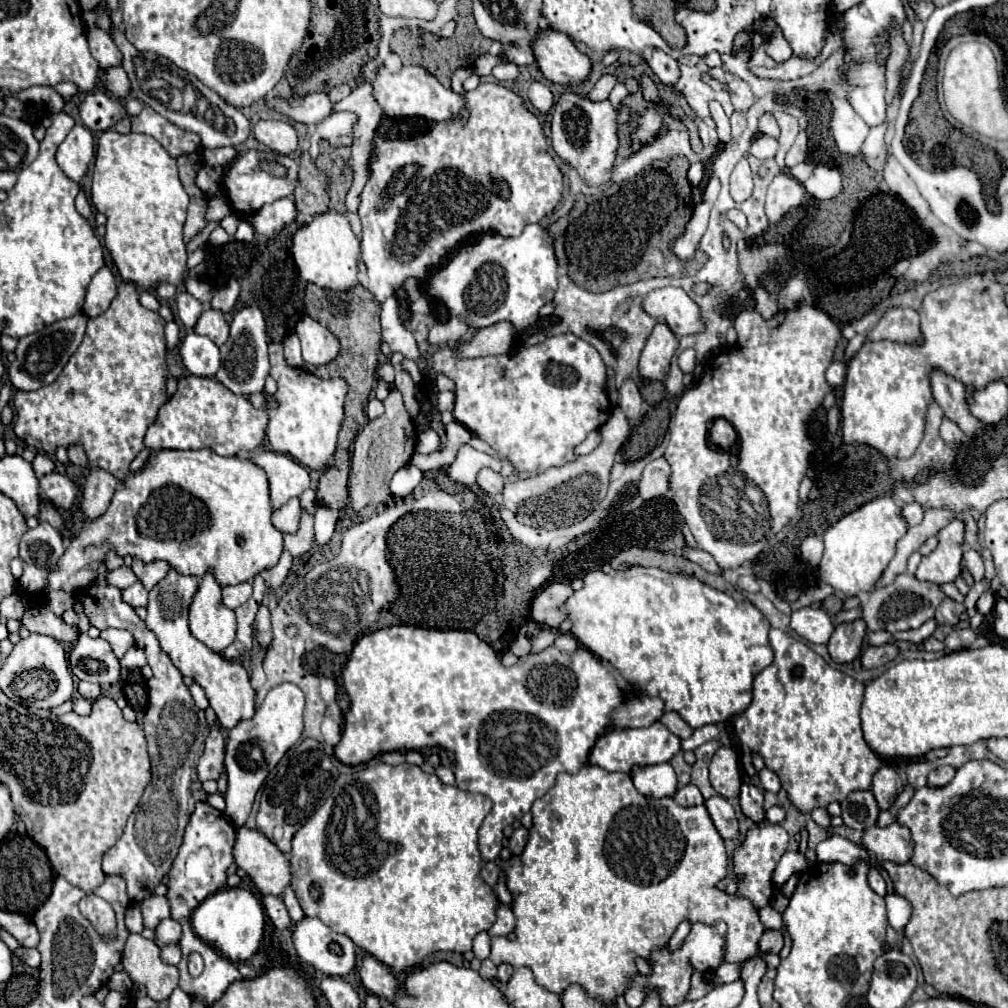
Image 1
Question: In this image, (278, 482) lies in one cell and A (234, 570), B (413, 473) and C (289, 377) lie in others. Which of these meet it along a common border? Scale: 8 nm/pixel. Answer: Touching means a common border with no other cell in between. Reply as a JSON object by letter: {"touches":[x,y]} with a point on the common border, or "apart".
{"A":{"touches":[266,478]},"B":"apart","C":{"touches":[290,456]}}

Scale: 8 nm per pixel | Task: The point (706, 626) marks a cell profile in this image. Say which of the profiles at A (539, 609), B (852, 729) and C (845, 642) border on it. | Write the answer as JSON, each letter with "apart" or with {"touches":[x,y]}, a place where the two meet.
{"A":{"touches":[563,605]},"B":{"touches":[758,674]},"C":"apart"}

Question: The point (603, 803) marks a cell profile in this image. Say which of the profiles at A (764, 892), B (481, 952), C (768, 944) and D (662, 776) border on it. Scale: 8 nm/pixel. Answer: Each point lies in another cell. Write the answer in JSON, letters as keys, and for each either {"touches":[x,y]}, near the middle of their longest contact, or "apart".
{"A":{"touches":[749,899]},"B":{"touches":[489,947]},"C":{"touches":[758,940]},"D":{"touches":[645,794]}}

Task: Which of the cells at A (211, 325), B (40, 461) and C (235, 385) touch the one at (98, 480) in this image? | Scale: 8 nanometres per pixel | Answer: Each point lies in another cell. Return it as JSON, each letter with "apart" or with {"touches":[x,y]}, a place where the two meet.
{"A":"apart","B":"apart","C":"apart"}

